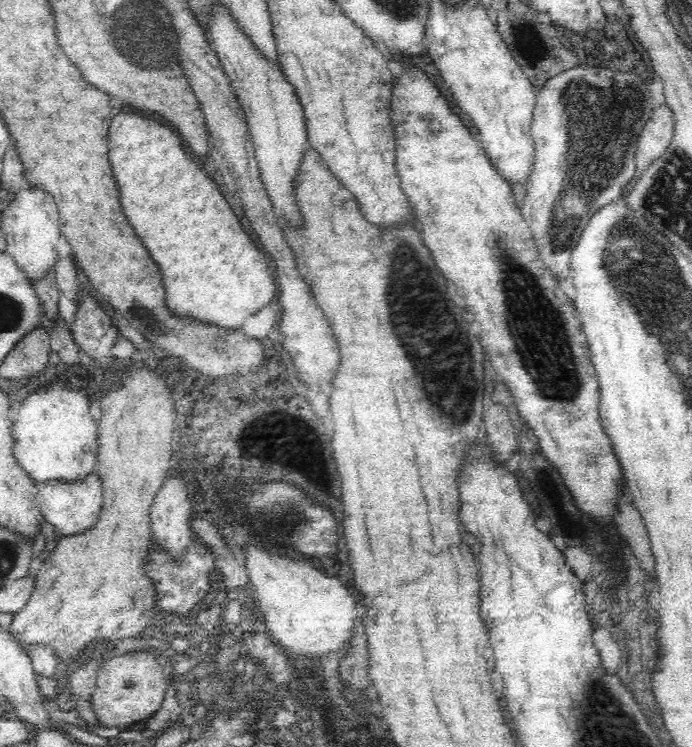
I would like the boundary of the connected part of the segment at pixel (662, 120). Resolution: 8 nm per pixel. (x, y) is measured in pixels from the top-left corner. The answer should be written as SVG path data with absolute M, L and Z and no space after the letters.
M665 104L654 110L645 121L638 135L635 161L638 176L642 175L655 160L658 160L670 146L674 132L675 120L672 110Z

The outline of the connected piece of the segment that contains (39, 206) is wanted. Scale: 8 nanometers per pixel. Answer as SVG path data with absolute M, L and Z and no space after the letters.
M38 185L24 186L14 192L14 200L1 212L1 229L7 240L5 253L14 257L20 269L31 281L41 277L57 259L56 244L60 237L59 210L52 194Z

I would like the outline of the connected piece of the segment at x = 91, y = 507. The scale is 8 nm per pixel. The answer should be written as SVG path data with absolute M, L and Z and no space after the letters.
M87 474L73 481L52 479L38 485L36 502L40 515L46 522L54 526L55 533L61 537L78 534L88 530L92 524L98 522L103 503L102 481L99 474Z

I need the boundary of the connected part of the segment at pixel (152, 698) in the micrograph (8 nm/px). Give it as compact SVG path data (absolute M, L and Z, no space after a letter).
M150 650L126 653L108 658L97 672L96 690L92 694L92 707L96 717L106 727L146 722L160 709L166 690L166 678Z

